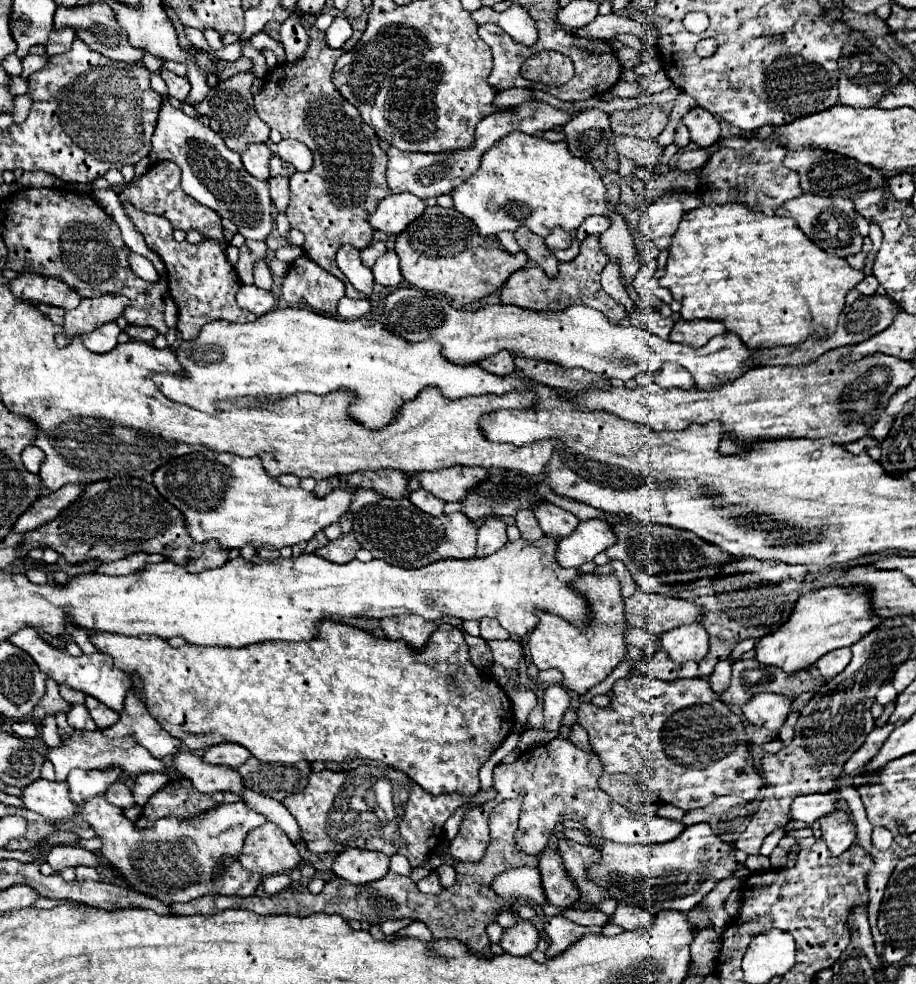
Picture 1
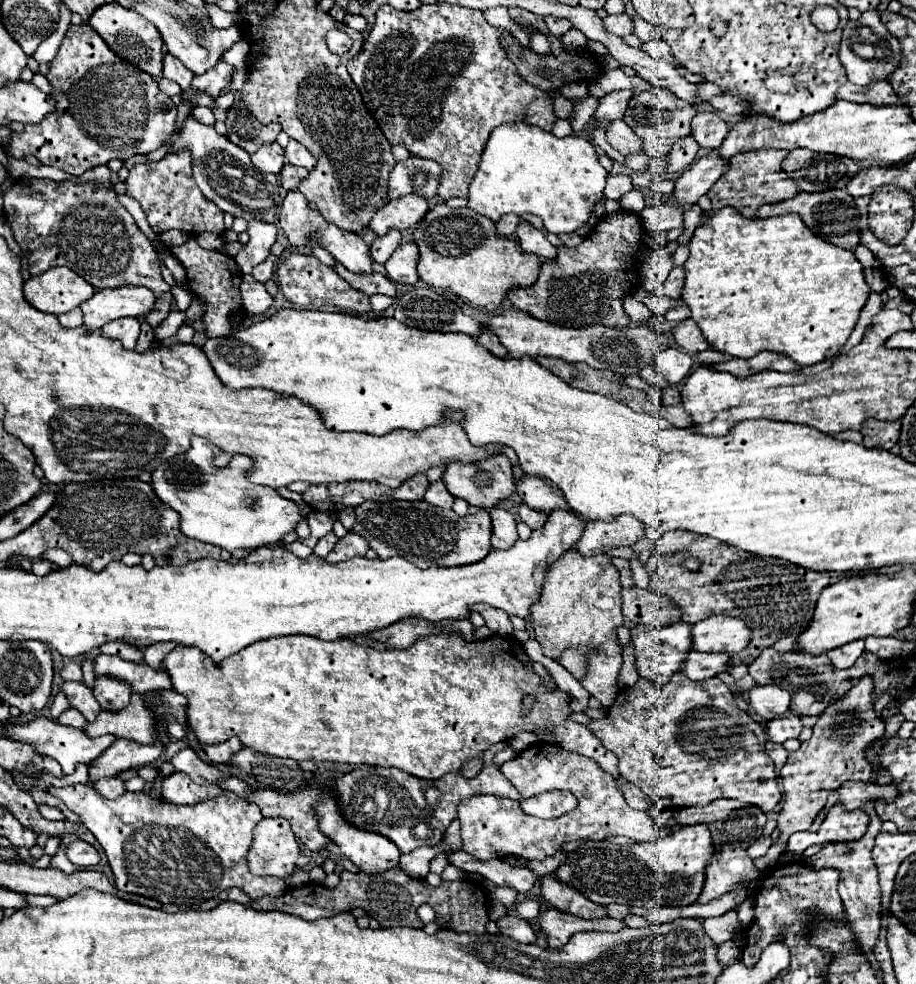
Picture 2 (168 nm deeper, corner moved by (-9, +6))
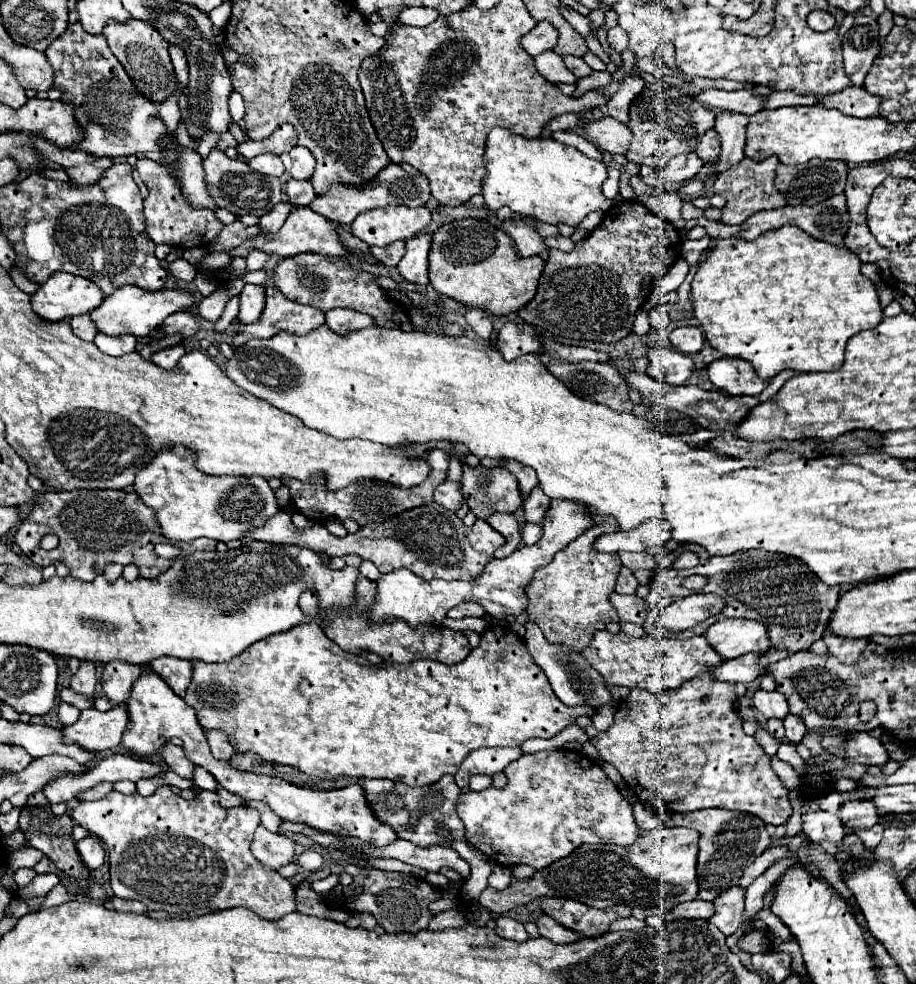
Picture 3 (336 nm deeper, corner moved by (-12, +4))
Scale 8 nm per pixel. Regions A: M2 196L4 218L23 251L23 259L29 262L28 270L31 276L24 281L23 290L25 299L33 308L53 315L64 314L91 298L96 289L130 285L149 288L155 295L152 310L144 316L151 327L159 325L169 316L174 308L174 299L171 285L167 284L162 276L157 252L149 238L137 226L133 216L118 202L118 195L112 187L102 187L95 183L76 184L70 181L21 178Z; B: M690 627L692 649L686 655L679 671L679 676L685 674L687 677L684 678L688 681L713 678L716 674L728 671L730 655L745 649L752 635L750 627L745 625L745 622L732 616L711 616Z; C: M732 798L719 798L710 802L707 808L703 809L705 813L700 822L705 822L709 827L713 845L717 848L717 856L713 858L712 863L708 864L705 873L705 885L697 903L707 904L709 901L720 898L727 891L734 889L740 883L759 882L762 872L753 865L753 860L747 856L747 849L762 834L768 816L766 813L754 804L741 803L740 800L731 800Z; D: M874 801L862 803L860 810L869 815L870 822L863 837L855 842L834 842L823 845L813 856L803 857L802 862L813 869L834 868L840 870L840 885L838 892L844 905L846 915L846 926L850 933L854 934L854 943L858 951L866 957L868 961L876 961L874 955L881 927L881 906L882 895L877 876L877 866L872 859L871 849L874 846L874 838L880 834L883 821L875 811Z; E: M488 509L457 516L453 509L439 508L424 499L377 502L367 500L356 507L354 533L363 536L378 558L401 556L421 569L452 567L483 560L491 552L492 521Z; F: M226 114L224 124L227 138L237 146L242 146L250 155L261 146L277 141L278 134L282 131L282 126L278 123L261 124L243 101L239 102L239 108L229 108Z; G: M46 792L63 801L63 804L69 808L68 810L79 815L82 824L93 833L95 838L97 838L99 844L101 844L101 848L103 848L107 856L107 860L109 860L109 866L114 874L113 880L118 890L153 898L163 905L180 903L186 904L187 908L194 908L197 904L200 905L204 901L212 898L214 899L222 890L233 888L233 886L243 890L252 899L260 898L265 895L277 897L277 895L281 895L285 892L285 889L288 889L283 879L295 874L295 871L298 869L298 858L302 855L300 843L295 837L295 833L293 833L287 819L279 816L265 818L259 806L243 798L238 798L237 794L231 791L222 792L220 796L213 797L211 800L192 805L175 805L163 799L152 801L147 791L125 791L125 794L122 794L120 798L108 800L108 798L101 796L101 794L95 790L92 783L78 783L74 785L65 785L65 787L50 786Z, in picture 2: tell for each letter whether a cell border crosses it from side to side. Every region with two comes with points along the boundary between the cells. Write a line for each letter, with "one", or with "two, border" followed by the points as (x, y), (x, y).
A: two, border (31, 276), (49, 267), (66, 266), (80, 275), (95, 289)
B: two, border (692, 649), (711, 652), (730, 654)
C: one
D: one
E: one
F: one
G: two, border (264, 817), (253, 831), (247, 867), (254, 874), (282, 879)

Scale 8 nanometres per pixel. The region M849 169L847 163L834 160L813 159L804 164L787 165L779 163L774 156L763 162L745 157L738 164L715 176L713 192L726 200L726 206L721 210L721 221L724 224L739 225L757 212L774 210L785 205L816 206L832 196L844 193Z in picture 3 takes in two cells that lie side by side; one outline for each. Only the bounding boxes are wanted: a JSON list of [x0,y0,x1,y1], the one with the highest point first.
[[713,156,785,225],[774,159,849,207]]

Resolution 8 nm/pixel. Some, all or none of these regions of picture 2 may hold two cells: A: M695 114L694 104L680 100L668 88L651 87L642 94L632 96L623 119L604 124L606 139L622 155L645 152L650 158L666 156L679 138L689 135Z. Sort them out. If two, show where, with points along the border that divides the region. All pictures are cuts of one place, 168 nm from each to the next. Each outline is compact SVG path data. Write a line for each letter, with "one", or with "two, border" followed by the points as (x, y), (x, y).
A: two, border (621, 119), (642, 140), (644, 151)

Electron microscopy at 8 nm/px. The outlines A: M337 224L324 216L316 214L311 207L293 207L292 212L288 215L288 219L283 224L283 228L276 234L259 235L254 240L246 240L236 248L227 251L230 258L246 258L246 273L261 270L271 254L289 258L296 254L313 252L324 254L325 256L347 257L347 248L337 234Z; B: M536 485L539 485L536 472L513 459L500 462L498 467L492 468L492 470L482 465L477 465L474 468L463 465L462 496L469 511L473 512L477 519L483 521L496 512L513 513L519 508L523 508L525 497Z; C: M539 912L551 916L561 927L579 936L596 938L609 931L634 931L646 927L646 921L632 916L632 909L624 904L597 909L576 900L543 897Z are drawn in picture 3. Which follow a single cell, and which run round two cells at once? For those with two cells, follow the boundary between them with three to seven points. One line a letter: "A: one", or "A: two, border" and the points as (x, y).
A: two, border (269, 255), (254, 248), (246, 257)
B: two, border (498, 467), (503, 467), (513, 475), (517, 480), (520, 493), (524, 497)
C: two, border (631, 915), (616, 919), (610, 925), (611, 930)

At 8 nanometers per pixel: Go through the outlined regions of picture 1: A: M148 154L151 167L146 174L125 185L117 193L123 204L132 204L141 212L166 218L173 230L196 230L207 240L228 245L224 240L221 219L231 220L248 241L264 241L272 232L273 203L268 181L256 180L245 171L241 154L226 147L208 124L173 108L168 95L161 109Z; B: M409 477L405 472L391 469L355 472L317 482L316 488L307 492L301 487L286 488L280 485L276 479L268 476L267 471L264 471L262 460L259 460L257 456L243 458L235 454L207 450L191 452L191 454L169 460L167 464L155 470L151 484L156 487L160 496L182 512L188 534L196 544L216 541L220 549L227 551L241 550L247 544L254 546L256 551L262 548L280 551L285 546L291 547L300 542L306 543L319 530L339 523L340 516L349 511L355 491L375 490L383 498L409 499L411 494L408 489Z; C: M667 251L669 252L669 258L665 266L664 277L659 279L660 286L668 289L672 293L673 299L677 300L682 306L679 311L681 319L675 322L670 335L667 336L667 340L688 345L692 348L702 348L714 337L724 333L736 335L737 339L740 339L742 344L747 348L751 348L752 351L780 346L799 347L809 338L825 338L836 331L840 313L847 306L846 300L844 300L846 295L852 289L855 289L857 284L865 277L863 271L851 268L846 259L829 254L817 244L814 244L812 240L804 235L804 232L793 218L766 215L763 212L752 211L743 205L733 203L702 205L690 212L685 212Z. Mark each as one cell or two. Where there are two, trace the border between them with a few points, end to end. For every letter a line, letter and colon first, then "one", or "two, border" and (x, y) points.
A: two, border (151, 165), (164, 160), (174, 163), (180, 170), (181, 188), (221, 218)
B: two, border (310, 491), (316, 496), (325, 496), (338, 487), (351, 488), (354, 491)
C: two, border (681, 318), (685, 320), (701, 318), (719, 320), (724, 324), (725, 332)

